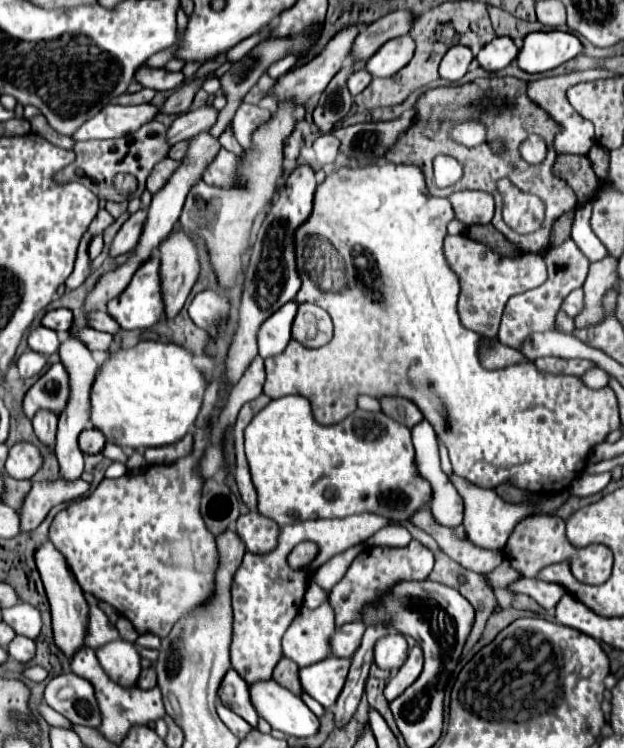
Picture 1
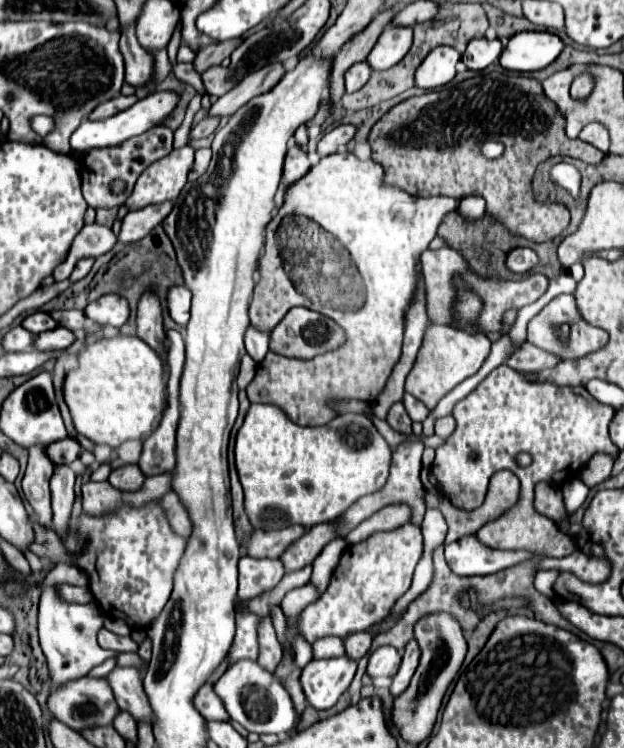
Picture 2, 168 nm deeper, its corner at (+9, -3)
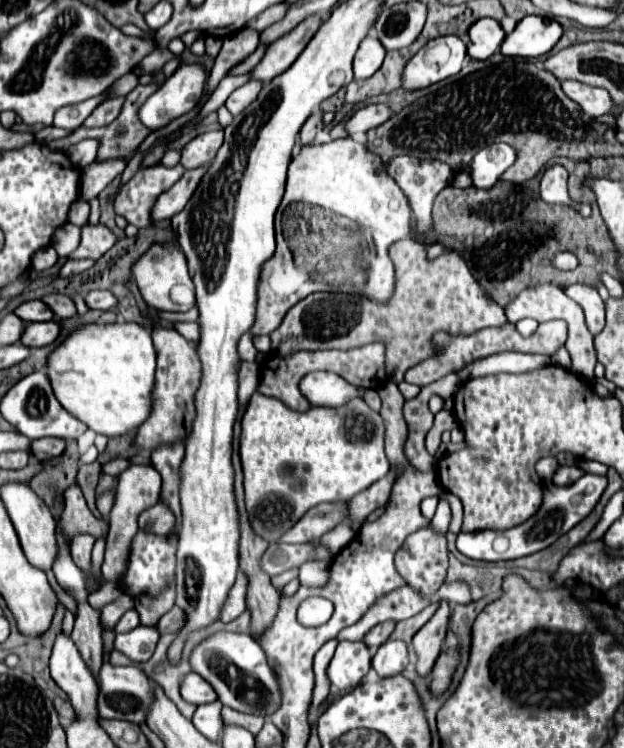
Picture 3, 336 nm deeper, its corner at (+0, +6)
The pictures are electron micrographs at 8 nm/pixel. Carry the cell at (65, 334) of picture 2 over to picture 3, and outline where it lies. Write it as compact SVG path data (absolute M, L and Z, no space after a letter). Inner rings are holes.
M46 321L46 323L26 323L22 335L20 335L20 343L26 347L44 347L48 343L52 343L60 333L60 327L56 321Z

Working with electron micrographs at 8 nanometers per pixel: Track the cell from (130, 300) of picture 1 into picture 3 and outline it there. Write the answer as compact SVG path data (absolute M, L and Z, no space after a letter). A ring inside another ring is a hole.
M88 291L86 297L84 297L88 309L100 309L100 311L108 311L116 305L114 297L106 291Z

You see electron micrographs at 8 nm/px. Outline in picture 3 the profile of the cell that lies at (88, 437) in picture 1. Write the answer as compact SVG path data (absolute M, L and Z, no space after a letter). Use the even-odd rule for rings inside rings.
M36 439L30 443L30 453L38 459L38 461L46 461L46 459L54 459L60 457L66 451L66 443L62 439Z

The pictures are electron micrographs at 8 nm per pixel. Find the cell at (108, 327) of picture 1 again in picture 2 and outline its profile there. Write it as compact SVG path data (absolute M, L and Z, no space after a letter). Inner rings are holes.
M55 310L55 312L51 312L51 316L59 322L59 326L65 326L73 332L83 330L85 320L87 320L85 312L81 312L81 310Z

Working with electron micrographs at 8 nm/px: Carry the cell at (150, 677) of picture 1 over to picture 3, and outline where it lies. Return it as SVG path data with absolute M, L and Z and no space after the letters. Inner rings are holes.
M174 607L174 609L170 609L170 611L158 621L158 629L160 629L162 635L164 635L164 633L174 633L174 631L178 631L180 627L184 627L184 623L186 623L184 611L182 611L180 607Z

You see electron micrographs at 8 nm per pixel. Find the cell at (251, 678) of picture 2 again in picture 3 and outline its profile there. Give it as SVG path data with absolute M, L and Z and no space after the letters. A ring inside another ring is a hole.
M218 631L210 635L208 639L204 639L200 645L192 649L190 667L194 673L198 673L214 687L218 699L224 705L236 711L256 713L266 719L280 705L280 691L278 691L276 677L266 661L262 647L248 633Z

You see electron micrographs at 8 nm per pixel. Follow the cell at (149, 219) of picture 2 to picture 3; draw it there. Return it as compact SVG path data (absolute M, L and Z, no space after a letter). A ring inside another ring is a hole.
M198 167L198 169L188 169L184 171L184 175L178 179L176 185L172 185L166 193L162 193L152 209L152 219L160 221L160 219L170 219L176 213L182 211L182 207L186 207L186 203L190 201L190 197L194 195L198 183L202 181L206 173L206 167Z

